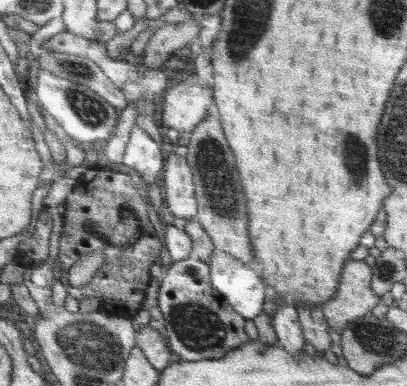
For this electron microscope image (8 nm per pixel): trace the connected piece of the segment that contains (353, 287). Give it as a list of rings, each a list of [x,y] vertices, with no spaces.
[[[364,260],[346,262],[346,273],[342,274],[342,285],[338,284],[338,297],[332,296],[321,305],[327,325],[340,333],[348,323],[360,317],[366,317],[381,296],[370,289],[372,271]]]

